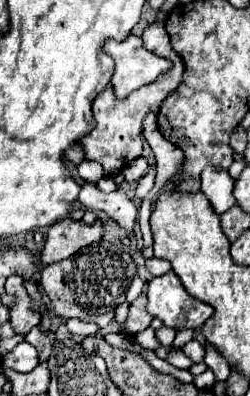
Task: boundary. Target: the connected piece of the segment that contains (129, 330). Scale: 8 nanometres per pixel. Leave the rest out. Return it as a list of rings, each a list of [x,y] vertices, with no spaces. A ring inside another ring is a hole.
[[[141,293],[141,295],[129,305],[129,315],[127,315],[127,321],[125,321],[123,329],[125,329],[125,333],[127,333],[129,337],[133,337],[133,335],[137,335],[139,331],[147,329],[149,323],[151,323],[151,319],[153,319],[153,317],[145,311],[145,293]]]

